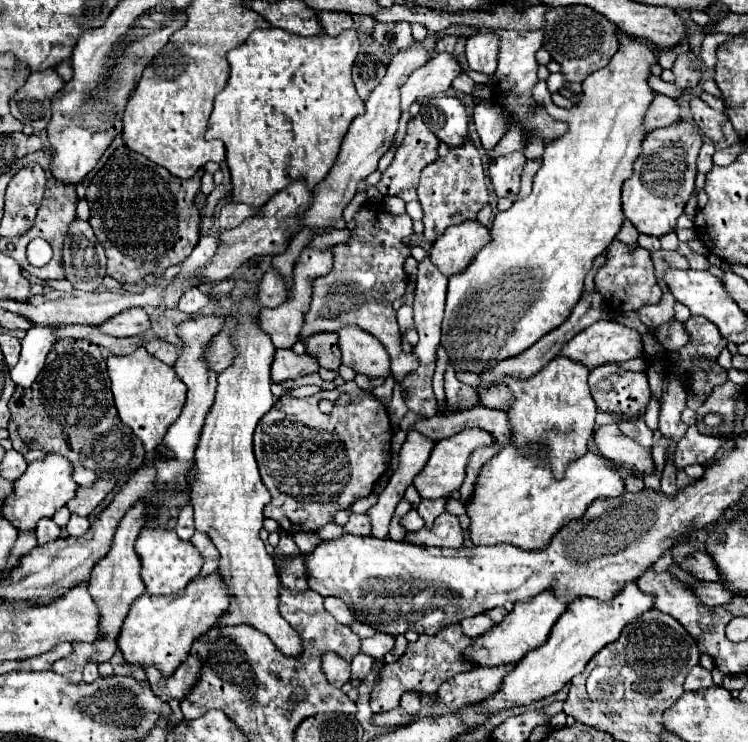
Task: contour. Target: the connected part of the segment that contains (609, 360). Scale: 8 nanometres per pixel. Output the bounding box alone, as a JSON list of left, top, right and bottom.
[560,320,642,368]

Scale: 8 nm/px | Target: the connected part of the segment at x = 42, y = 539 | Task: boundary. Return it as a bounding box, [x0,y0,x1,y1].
[36,518,62,546]

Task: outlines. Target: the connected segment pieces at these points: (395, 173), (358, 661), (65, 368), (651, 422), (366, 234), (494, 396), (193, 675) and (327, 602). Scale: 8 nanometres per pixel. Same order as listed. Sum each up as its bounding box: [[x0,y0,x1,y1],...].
[[376,116,440,202],[352,652,374,680],[8,338,144,480],[642,400,658,430],[300,202,416,382],[480,384,512,410],[146,662,200,702],[324,596,354,624]]

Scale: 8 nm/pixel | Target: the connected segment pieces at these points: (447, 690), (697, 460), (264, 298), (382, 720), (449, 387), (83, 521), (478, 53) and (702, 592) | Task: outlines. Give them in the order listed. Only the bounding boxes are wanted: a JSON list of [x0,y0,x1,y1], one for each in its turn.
[[436,664,514,710],[674,426,726,468],[260,270,286,308],[372,708,416,726],[444,364,478,410],[66,514,90,536],[466,30,500,76],[692,582,732,608]]

